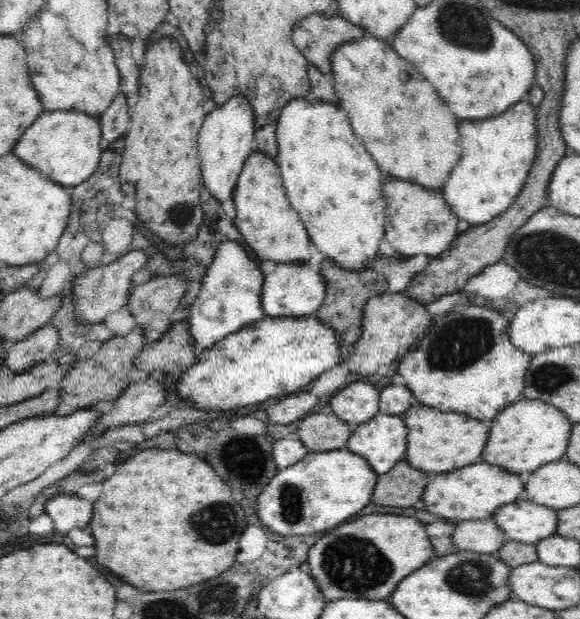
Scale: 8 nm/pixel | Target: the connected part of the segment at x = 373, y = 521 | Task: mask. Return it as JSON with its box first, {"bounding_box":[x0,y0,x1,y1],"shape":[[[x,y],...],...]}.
{"bounding_box":[308,514,434,601],"shape":[[[368,514],[356,522],[340,524],[328,536],[320,538],[310,547],[308,552],[309,573],[314,576],[317,586],[327,601],[350,598],[352,600],[382,600],[394,592],[396,584],[412,574],[414,570],[422,568],[434,558],[434,549],[428,534],[424,532],[424,524],[416,518],[404,518],[396,514]]]}

